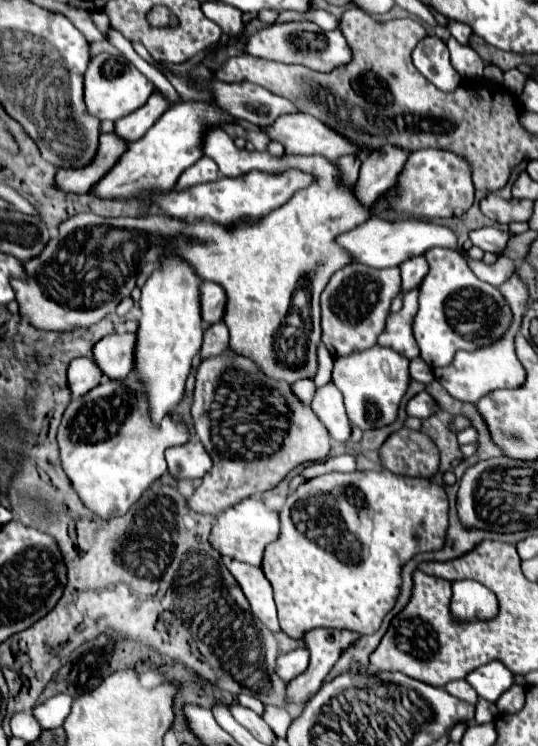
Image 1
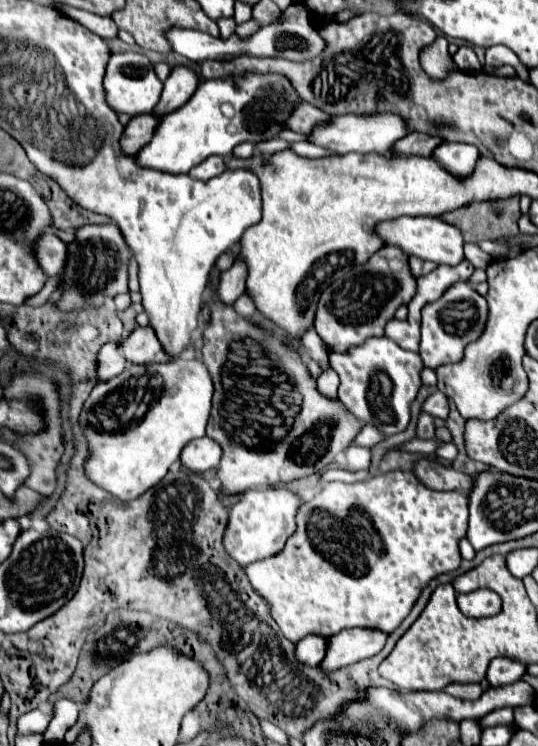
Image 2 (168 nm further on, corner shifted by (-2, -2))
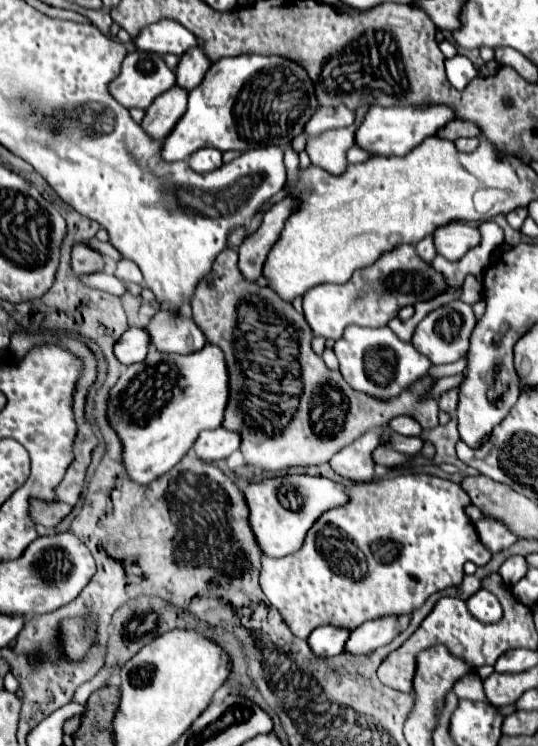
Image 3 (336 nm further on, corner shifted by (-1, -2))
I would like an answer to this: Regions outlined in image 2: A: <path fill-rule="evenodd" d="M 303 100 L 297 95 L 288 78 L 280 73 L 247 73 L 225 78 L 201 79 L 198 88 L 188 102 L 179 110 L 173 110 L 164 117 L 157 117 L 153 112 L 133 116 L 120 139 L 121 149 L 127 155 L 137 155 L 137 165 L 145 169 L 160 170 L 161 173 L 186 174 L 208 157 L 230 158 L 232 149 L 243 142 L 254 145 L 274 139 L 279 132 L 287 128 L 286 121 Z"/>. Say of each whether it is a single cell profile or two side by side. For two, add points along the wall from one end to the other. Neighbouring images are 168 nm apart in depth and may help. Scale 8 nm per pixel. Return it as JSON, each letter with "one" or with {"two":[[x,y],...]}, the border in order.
{"A":{"two":[[161,117],[156,123],[151,139],[137,152],[137,155]]}}

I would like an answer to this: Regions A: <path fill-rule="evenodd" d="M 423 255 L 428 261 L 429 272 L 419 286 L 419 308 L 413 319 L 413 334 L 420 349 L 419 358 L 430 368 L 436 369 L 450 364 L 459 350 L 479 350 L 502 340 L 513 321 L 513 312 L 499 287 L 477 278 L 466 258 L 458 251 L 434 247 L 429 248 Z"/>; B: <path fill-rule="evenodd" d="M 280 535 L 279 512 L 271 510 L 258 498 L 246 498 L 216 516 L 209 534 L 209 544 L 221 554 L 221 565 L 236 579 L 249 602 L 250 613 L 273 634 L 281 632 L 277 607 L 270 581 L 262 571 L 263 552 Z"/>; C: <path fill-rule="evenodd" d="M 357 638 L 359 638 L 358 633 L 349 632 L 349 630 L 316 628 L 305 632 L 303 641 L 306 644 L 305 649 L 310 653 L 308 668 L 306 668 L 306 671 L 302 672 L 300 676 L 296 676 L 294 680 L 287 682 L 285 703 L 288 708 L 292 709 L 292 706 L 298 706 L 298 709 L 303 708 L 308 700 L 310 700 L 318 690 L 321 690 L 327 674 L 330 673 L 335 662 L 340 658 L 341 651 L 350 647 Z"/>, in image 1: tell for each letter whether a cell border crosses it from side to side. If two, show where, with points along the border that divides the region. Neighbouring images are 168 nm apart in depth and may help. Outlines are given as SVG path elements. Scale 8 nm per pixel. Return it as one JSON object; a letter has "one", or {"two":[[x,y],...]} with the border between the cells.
{"A":"one","B":{"two":[[221,556],[227,555],[260,567]]},"C":"one"}

